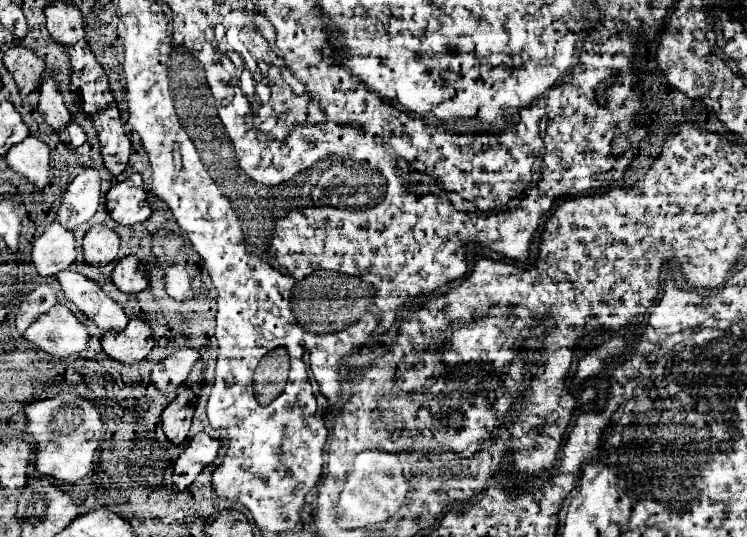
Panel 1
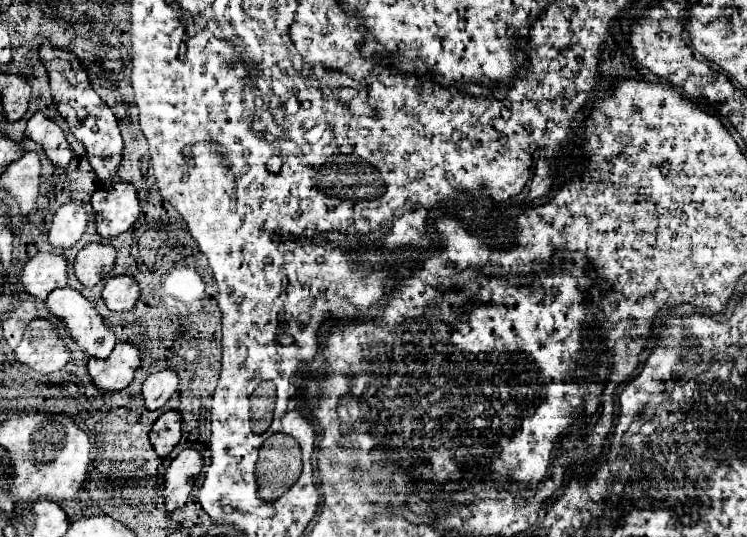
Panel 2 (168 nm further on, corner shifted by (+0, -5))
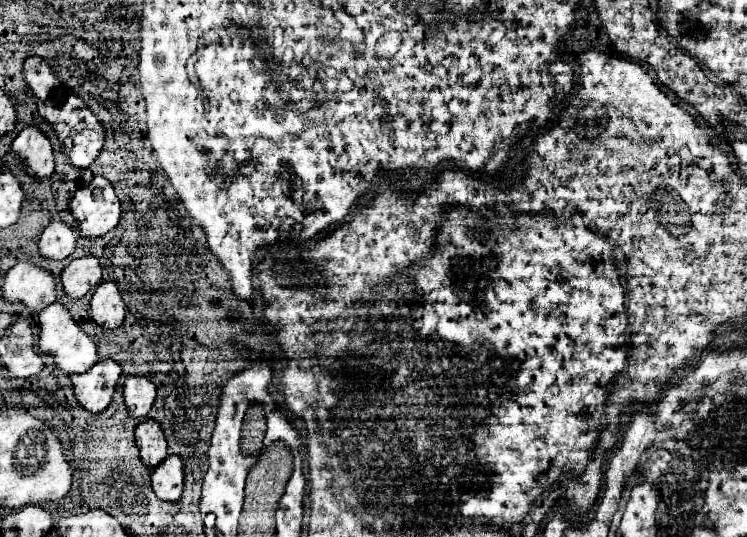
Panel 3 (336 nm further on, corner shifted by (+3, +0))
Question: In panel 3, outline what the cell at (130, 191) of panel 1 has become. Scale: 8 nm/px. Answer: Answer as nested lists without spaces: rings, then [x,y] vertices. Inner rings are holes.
[[[94,176],[90,184],[80,186],[72,196],[68,210],[72,212],[82,238],[104,236],[116,228],[122,212],[120,200],[104,176]]]

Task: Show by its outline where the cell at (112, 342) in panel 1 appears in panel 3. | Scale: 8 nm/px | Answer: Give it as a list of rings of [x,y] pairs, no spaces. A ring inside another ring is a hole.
[[[100,360],[84,374],[72,374],[72,388],[78,404],[92,414],[102,412],[116,390],[122,368],[114,360]]]

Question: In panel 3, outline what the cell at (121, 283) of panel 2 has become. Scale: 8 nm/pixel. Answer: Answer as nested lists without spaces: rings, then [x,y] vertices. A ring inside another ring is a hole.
[[[114,282],[98,284],[98,288],[90,300],[88,320],[104,330],[114,330],[114,328],[122,326],[124,302],[122,302],[122,294]]]

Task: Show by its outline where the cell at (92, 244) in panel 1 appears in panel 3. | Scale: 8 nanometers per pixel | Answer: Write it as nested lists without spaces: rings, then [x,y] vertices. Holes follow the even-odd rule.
[[[78,258],[72,260],[60,274],[62,278],[62,286],[64,292],[72,298],[84,298],[92,288],[98,286],[98,282],[102,280],[102,268],[98,258]]]

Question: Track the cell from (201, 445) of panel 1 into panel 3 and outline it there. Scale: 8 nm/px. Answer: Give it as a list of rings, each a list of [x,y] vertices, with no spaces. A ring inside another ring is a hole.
[[[168,456],[160,462],[150,476],[152,488],[160,500],[176,502],[182,496],[182,482],[184,482],[184,462],[180,456]]]

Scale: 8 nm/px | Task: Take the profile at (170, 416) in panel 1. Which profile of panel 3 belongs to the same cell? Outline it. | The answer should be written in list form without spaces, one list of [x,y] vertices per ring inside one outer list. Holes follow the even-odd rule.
[[[146,418],[136,426],[134,440],[140,450],[140,460],[148,468],[156,468],[168,456],[164,432],[162,432],[160,424],[152,418]]]

